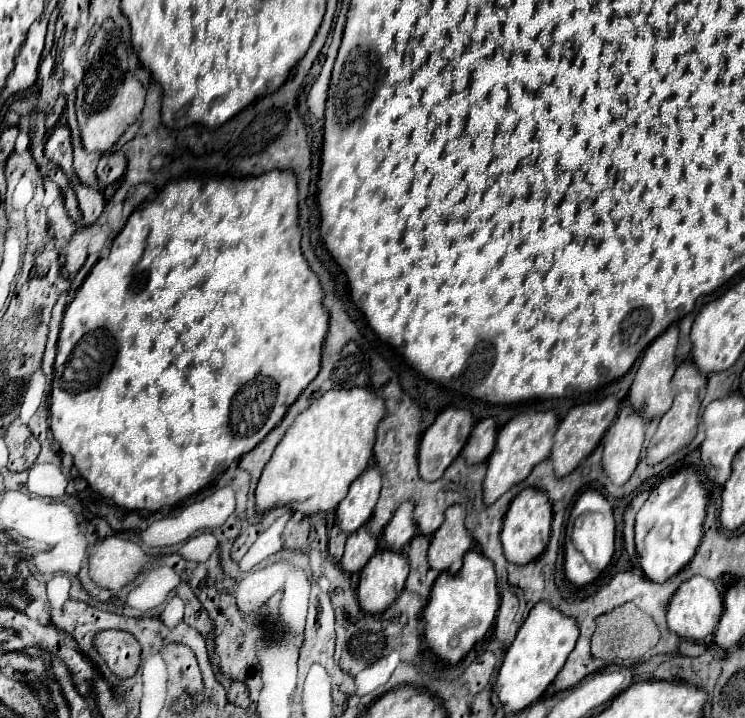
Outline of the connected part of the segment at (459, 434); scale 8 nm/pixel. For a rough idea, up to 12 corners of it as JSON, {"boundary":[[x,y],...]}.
{"boundary":[[445,409],[419,445],[419,475],[437,481],[473,429],[467,409]]}

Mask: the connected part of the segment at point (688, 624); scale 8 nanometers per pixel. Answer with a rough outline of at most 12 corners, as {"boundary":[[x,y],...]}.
{"boundary":[[691,577],[673,595],[667,627],[705,641],[723,613],[713,581]]}

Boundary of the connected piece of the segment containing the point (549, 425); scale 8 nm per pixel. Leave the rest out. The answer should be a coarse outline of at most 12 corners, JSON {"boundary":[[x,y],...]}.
{"boundary":[[525,411],[497,435],[483,481],[495,503],[551,453],[553,411]]}

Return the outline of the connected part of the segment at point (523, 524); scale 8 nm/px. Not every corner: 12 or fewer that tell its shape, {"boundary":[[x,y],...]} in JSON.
{"boundary":[[539,489],[509,505],[501,543],[515,565],[549,543],[553,511]]}

